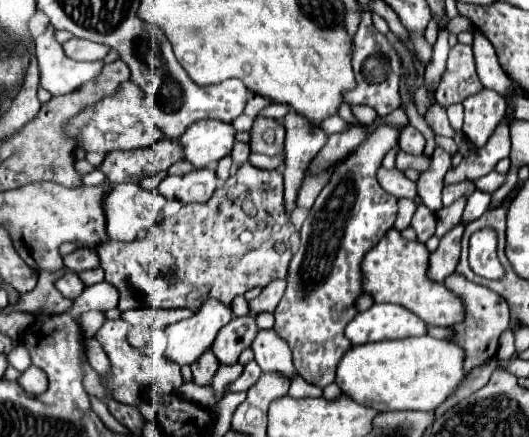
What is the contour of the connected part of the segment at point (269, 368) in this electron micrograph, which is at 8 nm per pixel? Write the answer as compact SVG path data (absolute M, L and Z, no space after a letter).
M259 330L255 342L251 344L255 352L255 360L265 372L281 372L283 376L291 378L295 374L291 362L291 350L283 338L275 334L275 330Z

